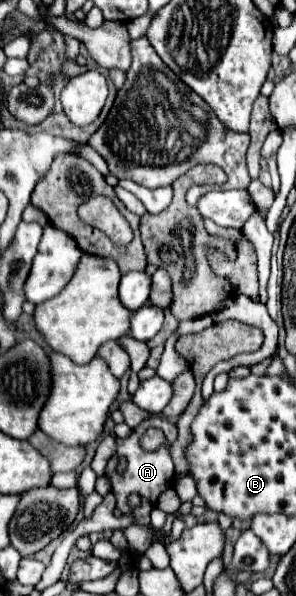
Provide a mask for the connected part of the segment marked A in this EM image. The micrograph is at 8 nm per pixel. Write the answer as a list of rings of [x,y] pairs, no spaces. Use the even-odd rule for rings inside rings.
[[[154,416],[154,418],[150,418],[150,420],[146,420],[146,422],[142,422],[128,438],[124,438],[124,440],[118,440],[118,452],[116,452],[116,456],[108,462],[108,466],[106,466],[106,476],[110,478],[110,482],[112,482],[112,492],[114,492],[114,496],[116,496],[116,506],[122,510],[122,514],[132,514],[132,512],[136,512],[132,506],[128,506],[128,496],[130,494],[138,494],[140,498],[142,498],[142,502],[140,502],[140,506],[138,506],[138,524],[150,524],[150,510],[156,506],[156,500],[158,500],[158,496],[168,488],[168,484],[172,486],[172,482],[174,482],[174,464],[172,464],[172,458],[170,458],[170,452],[168,452],[168,446],[164,446],[164,448],[160,448],[160,450],[156,450],[156,452],[146,452],[144,448],[140,448],[140,438],[144,436],[144,432],[150,428],[150,426],[154,426],[154,428],[160,428],[164,434],[166,434],[166,440],[168,440],[168,444],[172,444],[174,442],[174,438],[178,436],[178,430],[176,430],[176,424],[172,424],[170,420],[166,420],[164,416]],[[120,458],[126,458],[126,470],[120,474],[118,472],[118,460]]]

